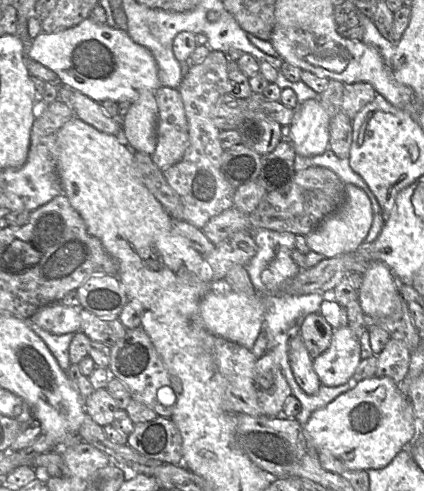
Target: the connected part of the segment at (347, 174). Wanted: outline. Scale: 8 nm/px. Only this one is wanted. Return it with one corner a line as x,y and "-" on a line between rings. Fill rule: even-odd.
328,149
324,153
317,155
317,156
313,156
313,157
305,157
305,156
302,156
299,154
296,155
296,158
295,158
296,171
303,170
310,166
318,166
318,167
324,167
324,168
330,169
340,178
340,180
342,182
346,181
348,184
353,184
355,186
361,188
367,194
367,196
370,197
368,195
368,193
366,192
366,191
370,191
369,187
364,182
362,177
353,171
353,169
350,167
350,165
348,163
348,160
340,158
339,156
334,154
331,150

